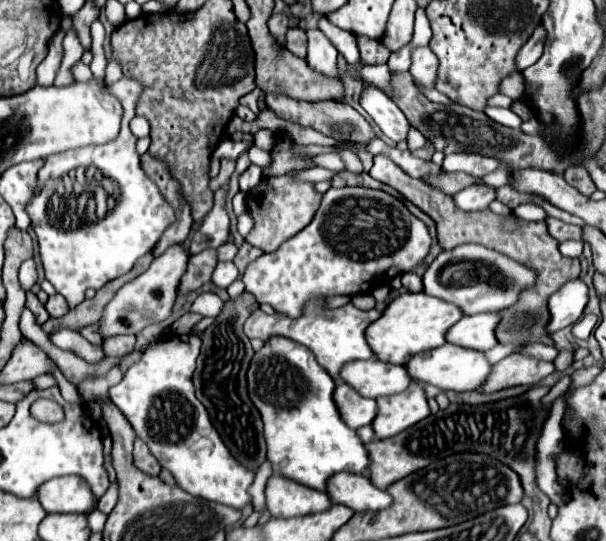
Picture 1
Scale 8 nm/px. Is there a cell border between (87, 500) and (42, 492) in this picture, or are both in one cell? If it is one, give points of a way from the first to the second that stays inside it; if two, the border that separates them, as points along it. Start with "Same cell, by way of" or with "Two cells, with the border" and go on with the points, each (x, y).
Same cell, by way of (65, 503)

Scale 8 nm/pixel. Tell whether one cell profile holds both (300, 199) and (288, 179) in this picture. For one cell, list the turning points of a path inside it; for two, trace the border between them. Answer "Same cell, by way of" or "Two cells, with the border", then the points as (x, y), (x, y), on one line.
Same cell, by way of (293, 189)

